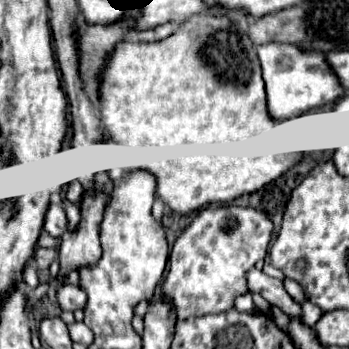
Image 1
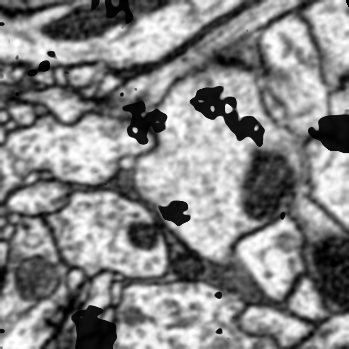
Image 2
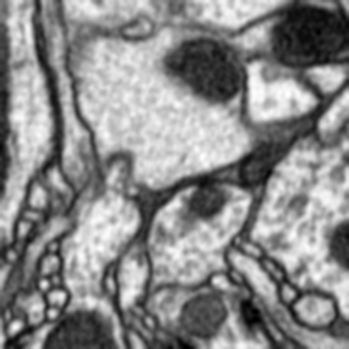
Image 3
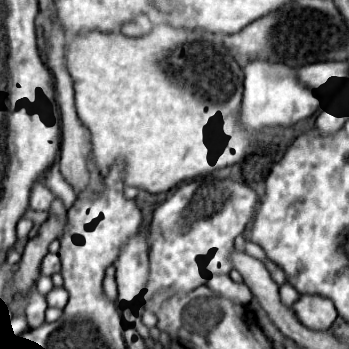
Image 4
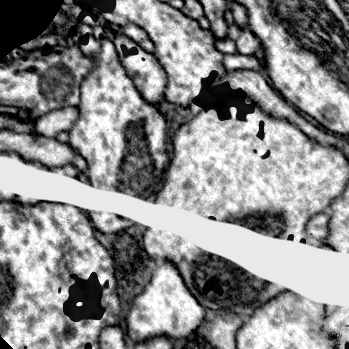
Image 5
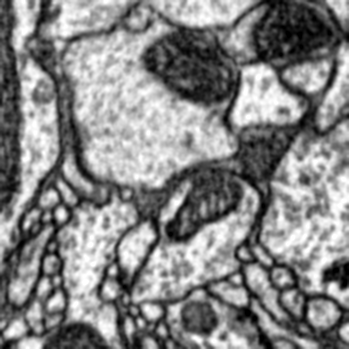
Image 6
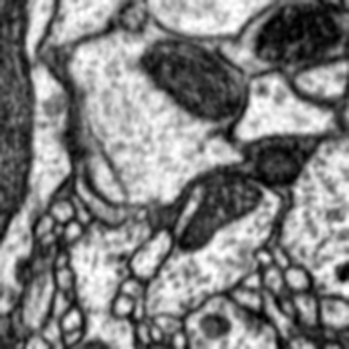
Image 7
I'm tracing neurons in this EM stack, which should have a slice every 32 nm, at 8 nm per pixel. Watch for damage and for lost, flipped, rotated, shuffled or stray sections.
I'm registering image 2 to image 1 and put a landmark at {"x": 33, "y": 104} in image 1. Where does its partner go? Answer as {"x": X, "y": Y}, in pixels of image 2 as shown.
{"x": 156, "y": 23}

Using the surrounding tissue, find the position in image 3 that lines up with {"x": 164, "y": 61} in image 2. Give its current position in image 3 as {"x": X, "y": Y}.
{"x": 55, "y": 113}

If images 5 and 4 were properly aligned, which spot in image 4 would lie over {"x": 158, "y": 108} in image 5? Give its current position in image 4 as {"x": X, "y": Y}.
{"x": 150, "y": 223}

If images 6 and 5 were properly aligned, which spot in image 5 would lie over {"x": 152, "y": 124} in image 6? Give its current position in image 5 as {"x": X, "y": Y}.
{"x": 224, "y": 173}

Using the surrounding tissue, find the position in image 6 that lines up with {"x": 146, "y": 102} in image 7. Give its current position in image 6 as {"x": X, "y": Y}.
{"x": 133, "y": 92}

